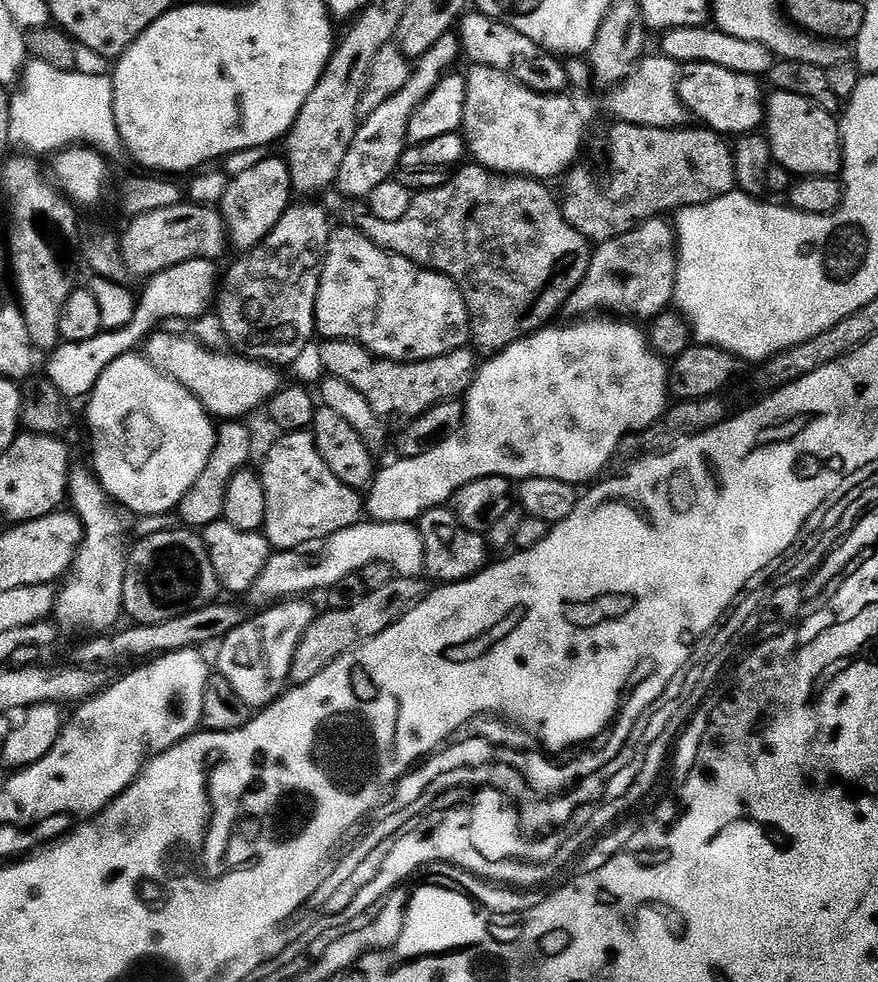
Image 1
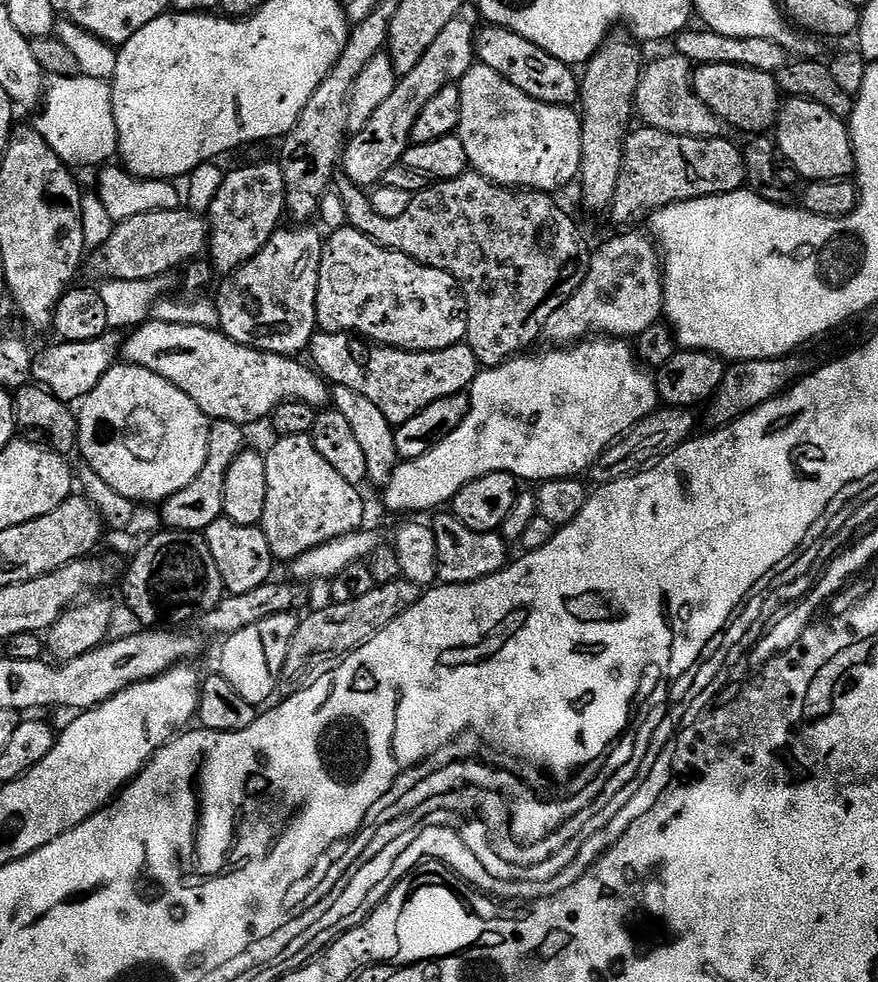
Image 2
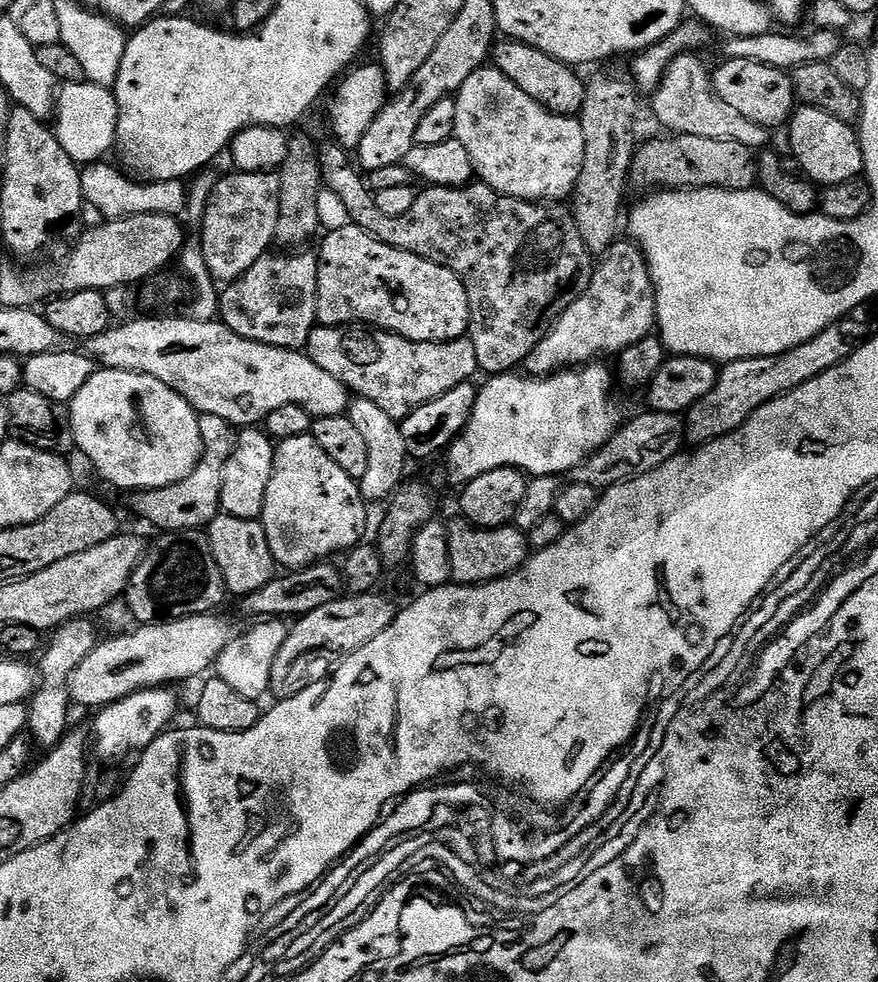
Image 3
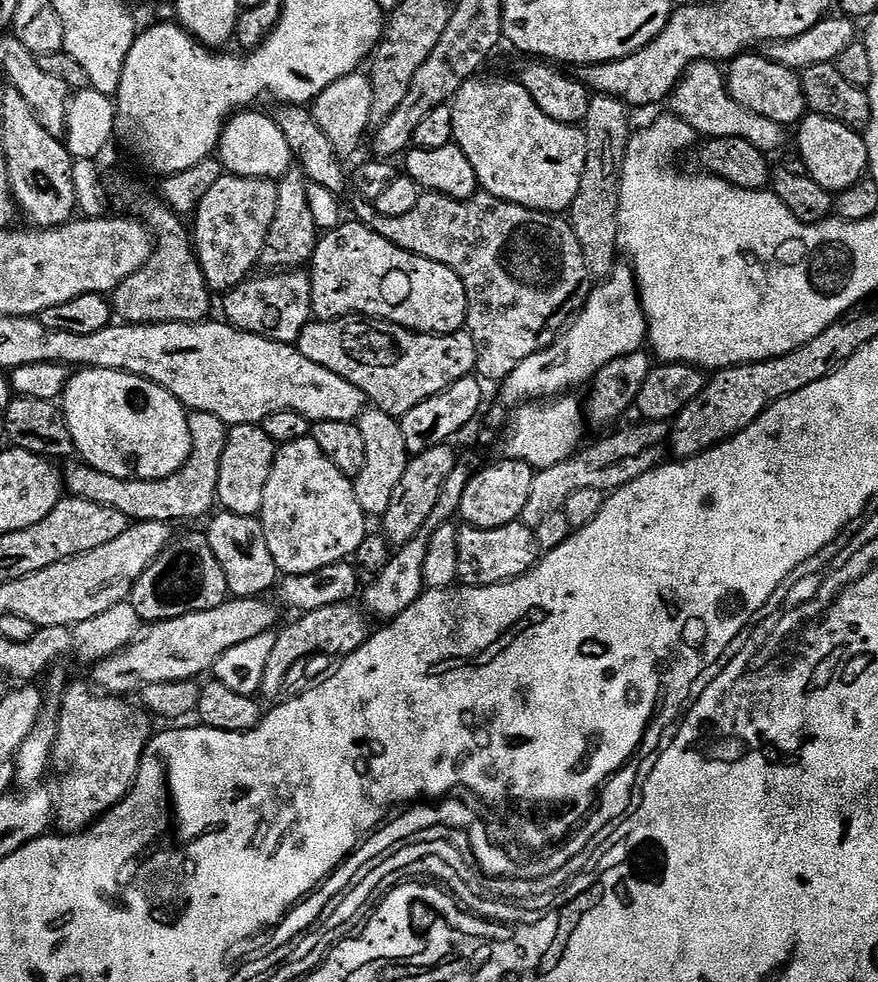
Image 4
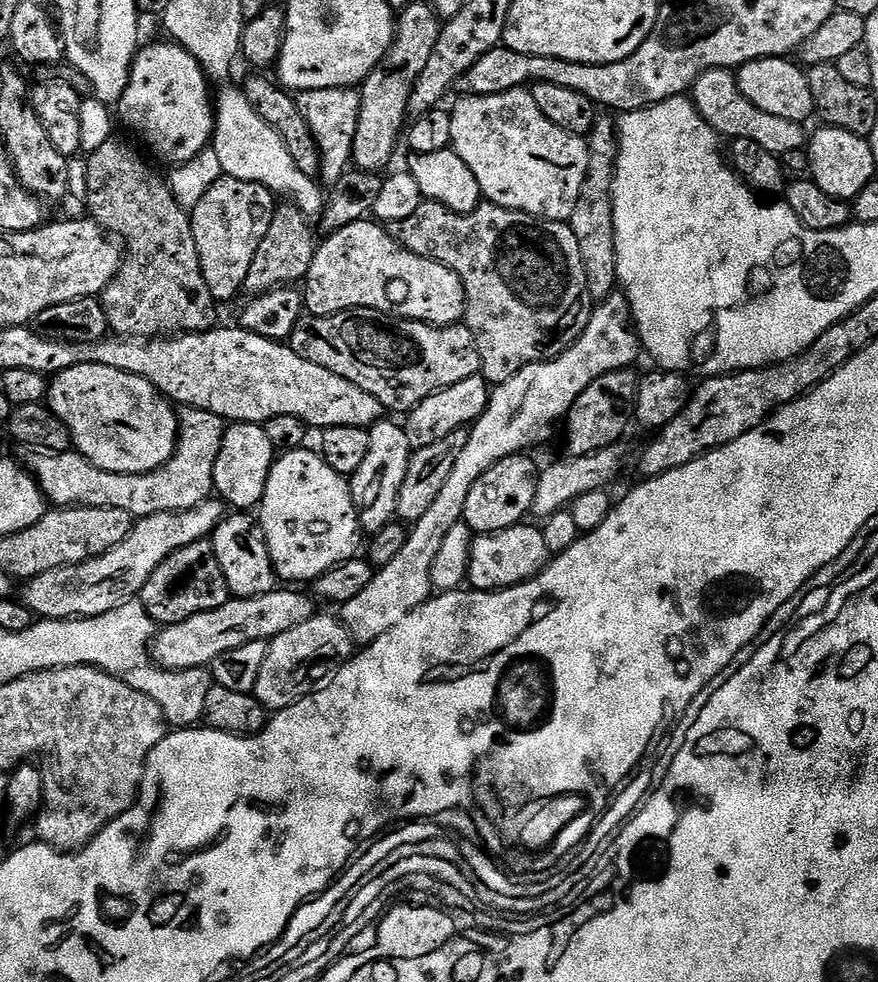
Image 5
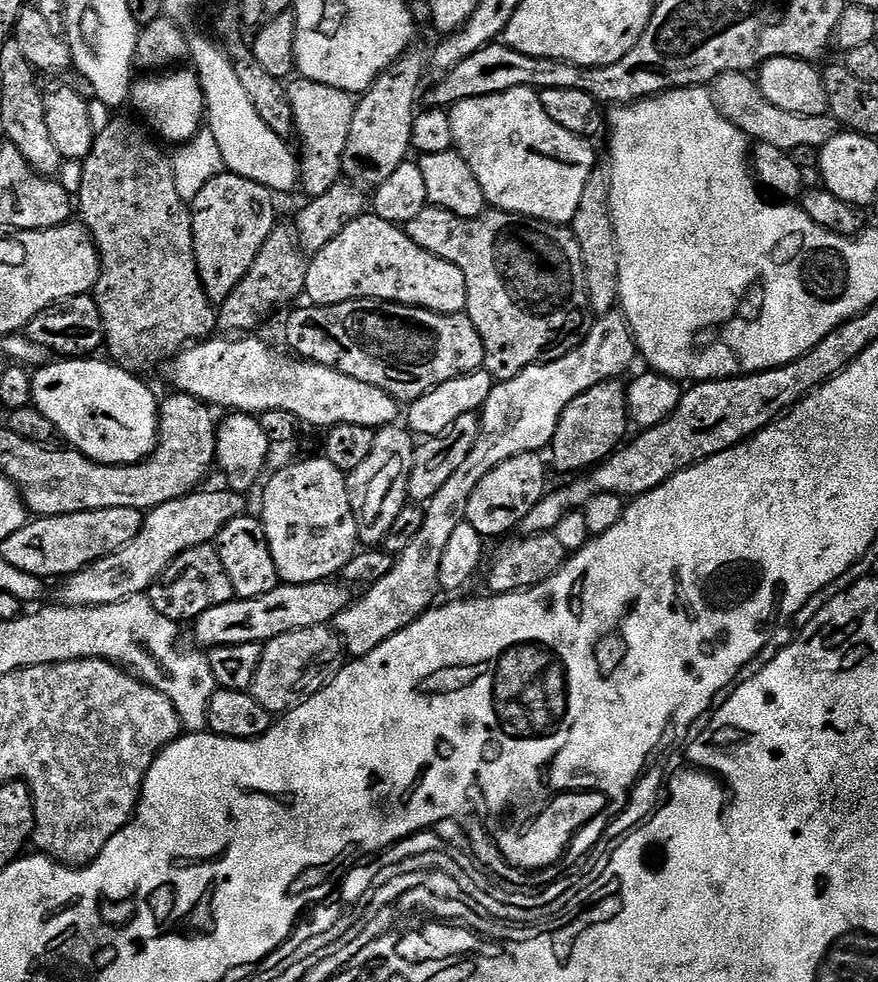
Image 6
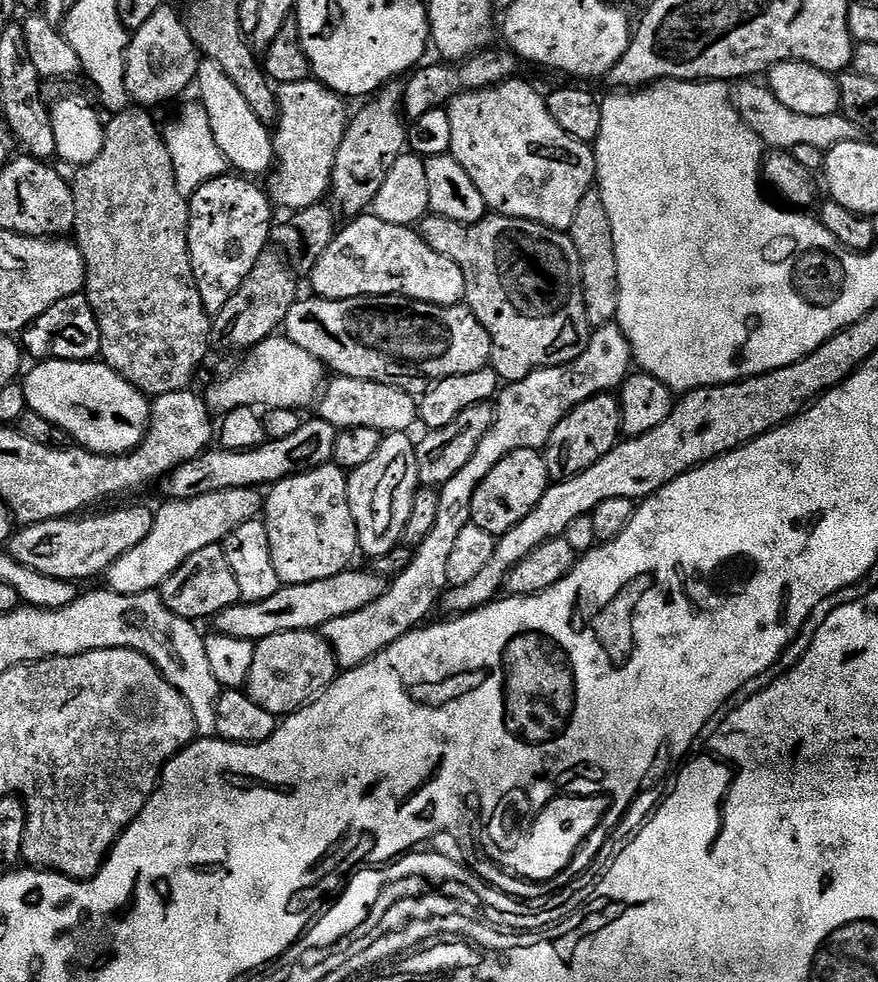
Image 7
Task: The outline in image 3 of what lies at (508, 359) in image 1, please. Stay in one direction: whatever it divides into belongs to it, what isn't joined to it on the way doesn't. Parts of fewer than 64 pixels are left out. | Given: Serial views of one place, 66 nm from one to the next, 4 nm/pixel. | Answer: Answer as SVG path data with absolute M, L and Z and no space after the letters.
M593 362L579 370L561 370L543 378L531 374L505 374L493 376L485 388L476 393L474 410L464 431L448 445L448 476L457 486L469 484L482 474L499 468L518 468L529 477L563 477L563 472L583 465L622 427L620 408L612 397L614 376L603 368L603 363Z

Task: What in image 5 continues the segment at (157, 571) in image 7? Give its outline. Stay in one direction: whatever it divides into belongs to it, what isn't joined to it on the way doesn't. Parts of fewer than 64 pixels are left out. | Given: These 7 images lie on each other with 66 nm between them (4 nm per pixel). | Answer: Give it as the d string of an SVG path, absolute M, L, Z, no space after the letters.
M219 498L203 500L185 512L167 512L139 517L133 523L130 534L118 546L106 550L106 554L90 558L81 564L67 564L58 570L46 570L23 585L22 603L41 620L74 620L77 616L97 616L122 606L140 595L142 586L182 546L211 537L226 515L226 505Z

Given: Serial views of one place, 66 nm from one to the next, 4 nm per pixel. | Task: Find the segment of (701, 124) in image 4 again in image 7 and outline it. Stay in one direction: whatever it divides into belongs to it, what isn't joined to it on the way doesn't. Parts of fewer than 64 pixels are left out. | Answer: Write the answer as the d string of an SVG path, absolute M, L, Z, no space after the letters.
M740 82L731 93L733 104L738 114L758 134L765 145L772 150L791 150L799 145L811 145L827 150L838 146L838 142L850 142L861 139L861 129L857 128L850 118L842 114L822 114L822 118L813 118L811 114L794 114L787 106L782 106L778 98L767 86L756 85L756 82Z

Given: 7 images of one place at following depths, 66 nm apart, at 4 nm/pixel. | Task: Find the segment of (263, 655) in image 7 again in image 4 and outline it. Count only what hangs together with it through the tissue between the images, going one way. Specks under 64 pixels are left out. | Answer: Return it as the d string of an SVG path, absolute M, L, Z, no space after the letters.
M346 603L326 606L326 610L305 612L297 619L300 620L297 624L290 625L284 633L281 631L277 635L274 654L267 663L260 688L263 699L268 699L269 705L285 704L308 689L315 688L325 677L335 672L347 656L367 643L370 637L369 617L359 607L352 607L356 606Z

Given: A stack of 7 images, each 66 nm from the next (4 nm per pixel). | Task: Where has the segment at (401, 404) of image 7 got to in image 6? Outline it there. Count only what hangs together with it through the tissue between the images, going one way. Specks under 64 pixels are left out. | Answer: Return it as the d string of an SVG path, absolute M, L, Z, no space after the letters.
M248 334L243 338L209 338L197 342L184 349L171 361L168 376L172 379L172 388L178 392L187 392L195 400L203 400L209 406L233 412L251 412L259 414L266 410L290 410L290 414L298 414L301 425L313 424L316 428L327 430L345 424L346 426L366 426L382 429L397 423L396 408L398 401L386 395L378 386L370 386L366 382L358 382L358 378L350 378L333 368L321 364L313 364L307 360L283 358L264 340L255 340L255 335Z

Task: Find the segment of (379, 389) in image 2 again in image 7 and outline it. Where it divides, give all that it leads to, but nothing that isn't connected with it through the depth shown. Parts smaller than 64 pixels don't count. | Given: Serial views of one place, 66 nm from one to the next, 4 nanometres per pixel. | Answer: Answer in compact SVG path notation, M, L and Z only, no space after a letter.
M313 295L311 299L304 300L304 298L300 298L290 306L289 313L286 314L282 325L282 332L290 342L294 342L294 346L302 346L302 350L306 350L306 354L314 354L314 358L318 358L324 363L325 369L332 371L333 368L337 377L349 376L355 380L369 380L370 382L401 388L404 392L423 394L439 380L454 378L458 374L474 374L474 370L489 367L492 358L490 334L486 330L486 326L482 326L482 322L478 322L476 315L463 303L443 308L426 302L407 300L405 296L363 296L362 298L346 298L345 300L324 300L321 296Z

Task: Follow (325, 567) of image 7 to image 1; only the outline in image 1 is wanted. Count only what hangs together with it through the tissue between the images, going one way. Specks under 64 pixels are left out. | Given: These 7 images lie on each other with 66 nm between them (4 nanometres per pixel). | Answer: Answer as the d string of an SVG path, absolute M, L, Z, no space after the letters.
M307 431L290 432L279 438L281 440L264 456L264 469L259 469L258 472L266 494L266 518L262 531L273 549L276 552L289 552L292 548L321 540L330 534L338 534L338 530L346 530L350 526L361 523L361 493L355 488L338 482L338 478L334 478L330 466L322 462L322 454L318 454L311 435Z

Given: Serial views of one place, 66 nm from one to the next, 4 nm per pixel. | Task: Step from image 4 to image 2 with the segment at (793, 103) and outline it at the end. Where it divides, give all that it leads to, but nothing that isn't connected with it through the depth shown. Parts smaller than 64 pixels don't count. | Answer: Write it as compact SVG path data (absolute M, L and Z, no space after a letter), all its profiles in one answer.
M701 64L693 71L692 88L696 97L729 129L737 128L747 134L764 134L775 125L780 115L782 93L775 75L770 72L729 64Z

